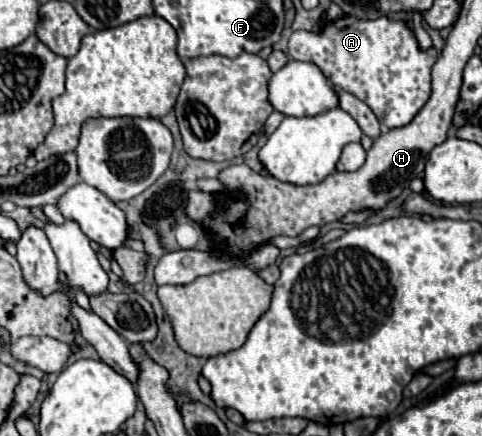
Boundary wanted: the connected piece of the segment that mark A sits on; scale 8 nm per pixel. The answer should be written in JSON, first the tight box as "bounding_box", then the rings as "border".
{"bounding_box":[289,16,437,130],"border":[[[351,16],[327,24],[317,34],[305,30],[293,32],[289,38],[289,56],[315,64],[333,86],[363,100],[381,126],[389,130],[407,126],[425,106],[431,94],[431,68],[437,60],[433,48],[427,52],[419,50],[407,24],[389,18],[357,20]]]}

